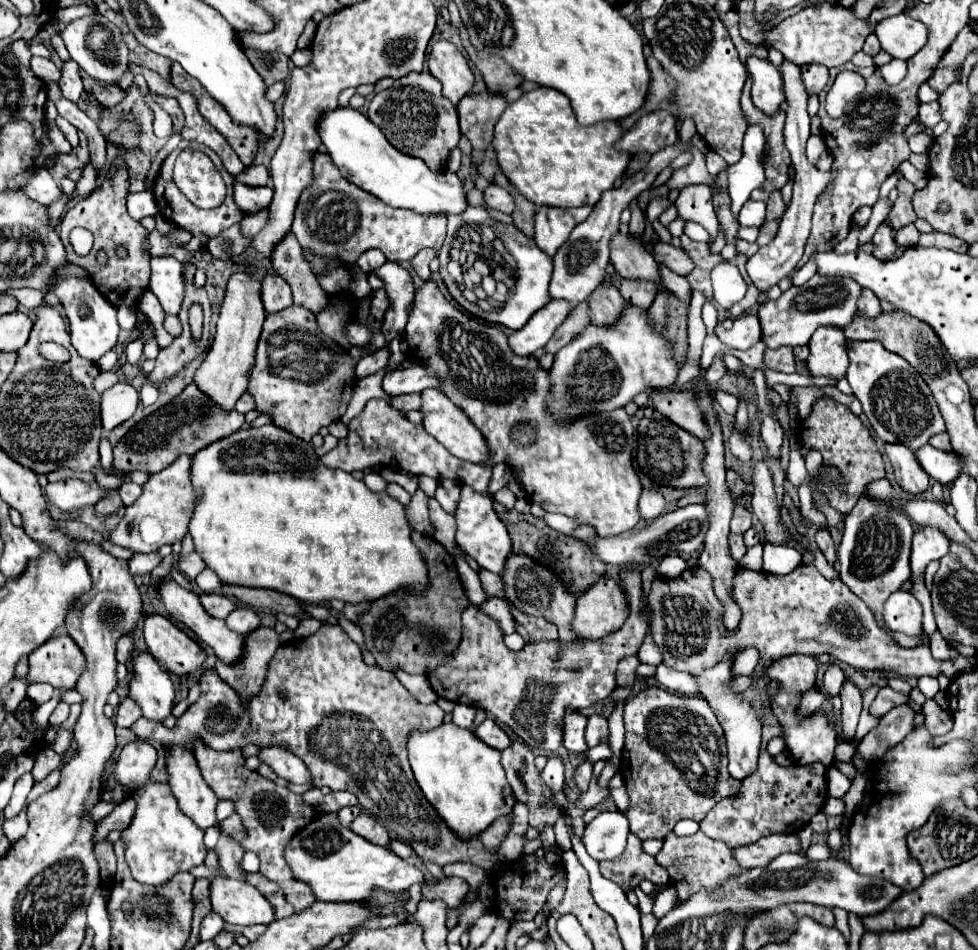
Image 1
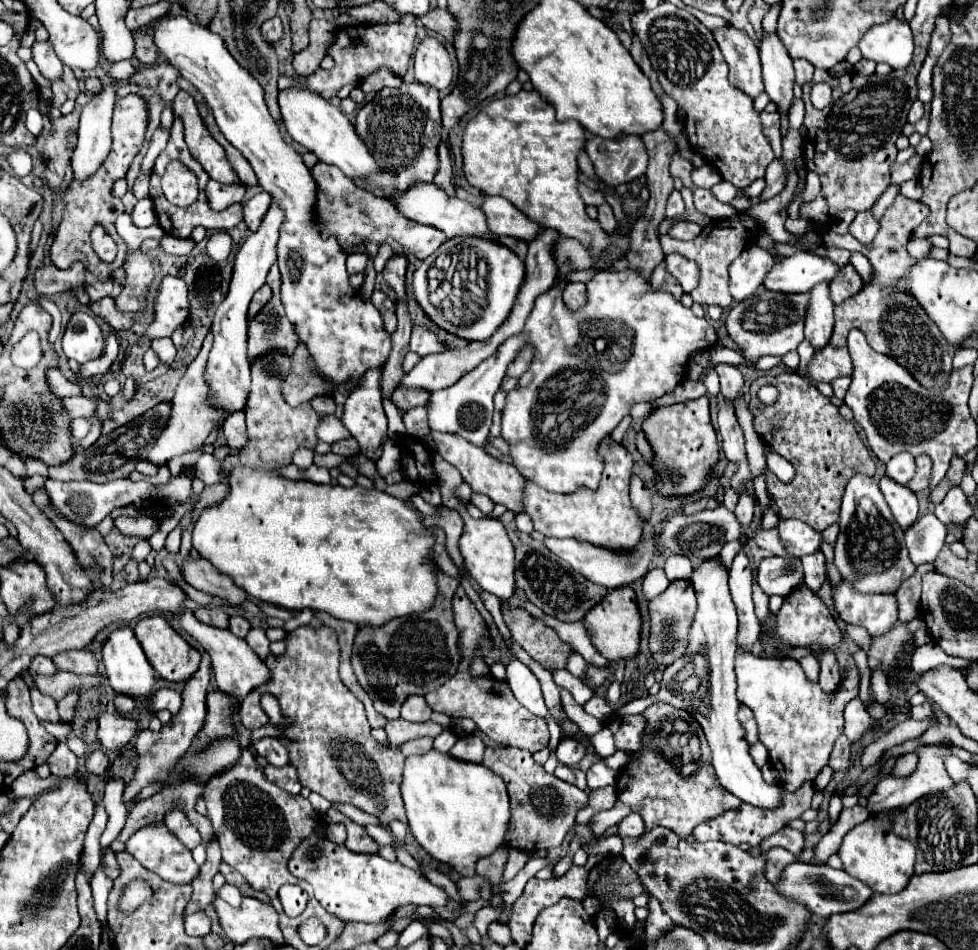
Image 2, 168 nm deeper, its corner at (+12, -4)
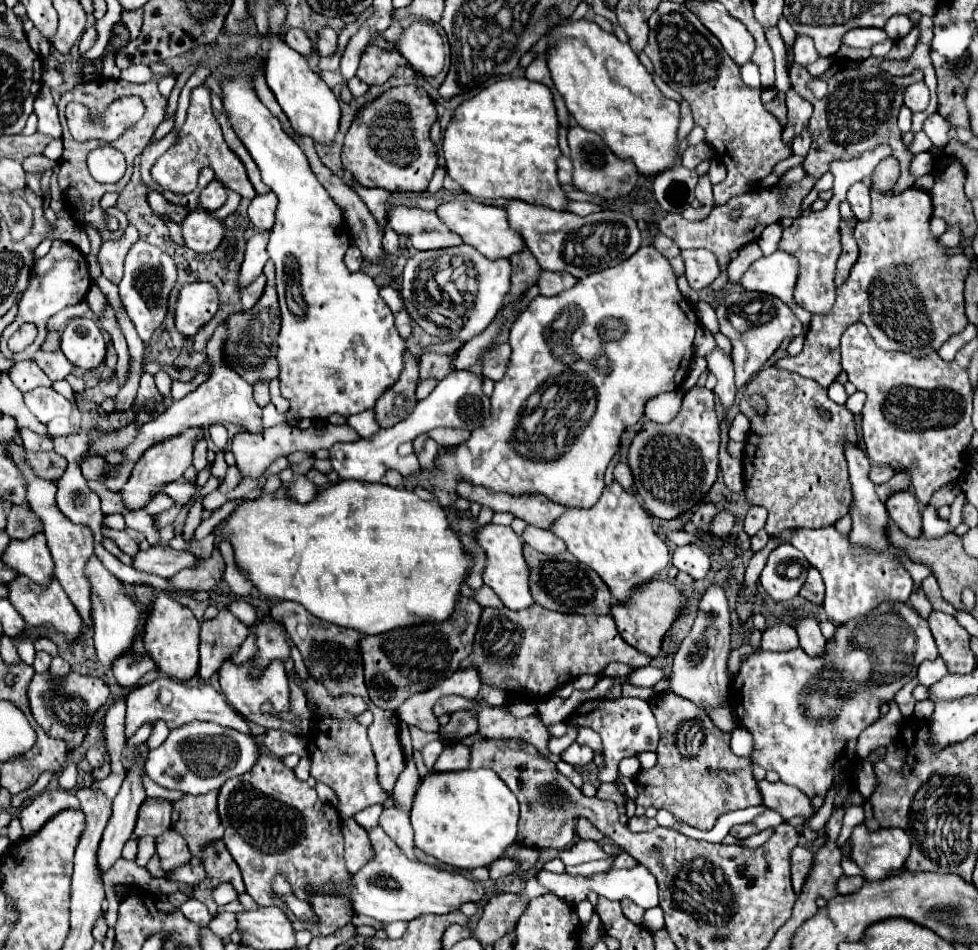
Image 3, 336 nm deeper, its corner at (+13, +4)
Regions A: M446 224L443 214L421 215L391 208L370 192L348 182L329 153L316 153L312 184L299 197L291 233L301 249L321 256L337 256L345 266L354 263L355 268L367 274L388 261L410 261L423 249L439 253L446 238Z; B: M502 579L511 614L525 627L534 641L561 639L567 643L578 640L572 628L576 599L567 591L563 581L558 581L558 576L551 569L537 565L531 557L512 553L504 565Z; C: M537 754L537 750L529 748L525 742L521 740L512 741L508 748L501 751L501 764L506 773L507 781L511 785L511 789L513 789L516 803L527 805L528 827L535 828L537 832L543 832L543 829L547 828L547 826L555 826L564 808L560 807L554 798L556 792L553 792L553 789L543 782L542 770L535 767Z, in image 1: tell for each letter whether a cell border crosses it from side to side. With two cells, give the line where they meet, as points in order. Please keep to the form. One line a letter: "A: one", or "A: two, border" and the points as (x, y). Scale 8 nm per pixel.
A: two, border (388, 260), (377, 248), (373, 247), (367, 249), (355, 263)
B: two, border (508, 603), (512, 603), (528, 614), (549, 619), (557, 627), (559, 638)
C: one

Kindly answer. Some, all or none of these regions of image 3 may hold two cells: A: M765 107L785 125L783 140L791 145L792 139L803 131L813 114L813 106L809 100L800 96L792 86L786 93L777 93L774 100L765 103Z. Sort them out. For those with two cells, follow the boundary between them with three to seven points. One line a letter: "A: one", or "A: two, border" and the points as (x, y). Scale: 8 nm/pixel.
A: two, border (785, 93), (786, 120), (784, 124)

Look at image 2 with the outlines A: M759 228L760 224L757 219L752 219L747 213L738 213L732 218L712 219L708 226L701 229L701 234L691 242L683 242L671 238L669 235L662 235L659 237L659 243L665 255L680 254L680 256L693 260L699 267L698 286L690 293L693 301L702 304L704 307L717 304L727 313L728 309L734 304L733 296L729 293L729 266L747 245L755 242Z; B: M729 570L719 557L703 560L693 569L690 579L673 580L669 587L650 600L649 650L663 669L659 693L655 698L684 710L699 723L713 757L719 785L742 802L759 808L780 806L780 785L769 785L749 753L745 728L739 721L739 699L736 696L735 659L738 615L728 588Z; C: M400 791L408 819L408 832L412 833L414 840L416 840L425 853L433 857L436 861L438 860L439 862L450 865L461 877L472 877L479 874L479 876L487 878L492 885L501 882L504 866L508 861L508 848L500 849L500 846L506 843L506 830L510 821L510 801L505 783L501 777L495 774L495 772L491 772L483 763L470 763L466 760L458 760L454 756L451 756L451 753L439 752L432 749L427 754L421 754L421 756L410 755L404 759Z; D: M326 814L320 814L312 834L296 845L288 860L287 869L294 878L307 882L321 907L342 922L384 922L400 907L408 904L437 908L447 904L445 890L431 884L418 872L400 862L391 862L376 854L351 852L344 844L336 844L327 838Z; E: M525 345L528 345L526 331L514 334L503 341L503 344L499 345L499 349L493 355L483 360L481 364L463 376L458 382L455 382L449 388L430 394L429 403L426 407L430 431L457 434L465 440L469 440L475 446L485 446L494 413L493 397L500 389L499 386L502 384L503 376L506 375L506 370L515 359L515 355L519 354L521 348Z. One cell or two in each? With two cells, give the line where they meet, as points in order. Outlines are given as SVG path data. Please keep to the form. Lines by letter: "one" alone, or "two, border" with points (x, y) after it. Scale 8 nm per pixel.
A: one
B: two, border (690, 579), (695, 592), (696, 609), (686, 650), (663, 669)
C: two, border (499, 849), (481, 857), (476, 862), (476, 873)
D: one
E: one

